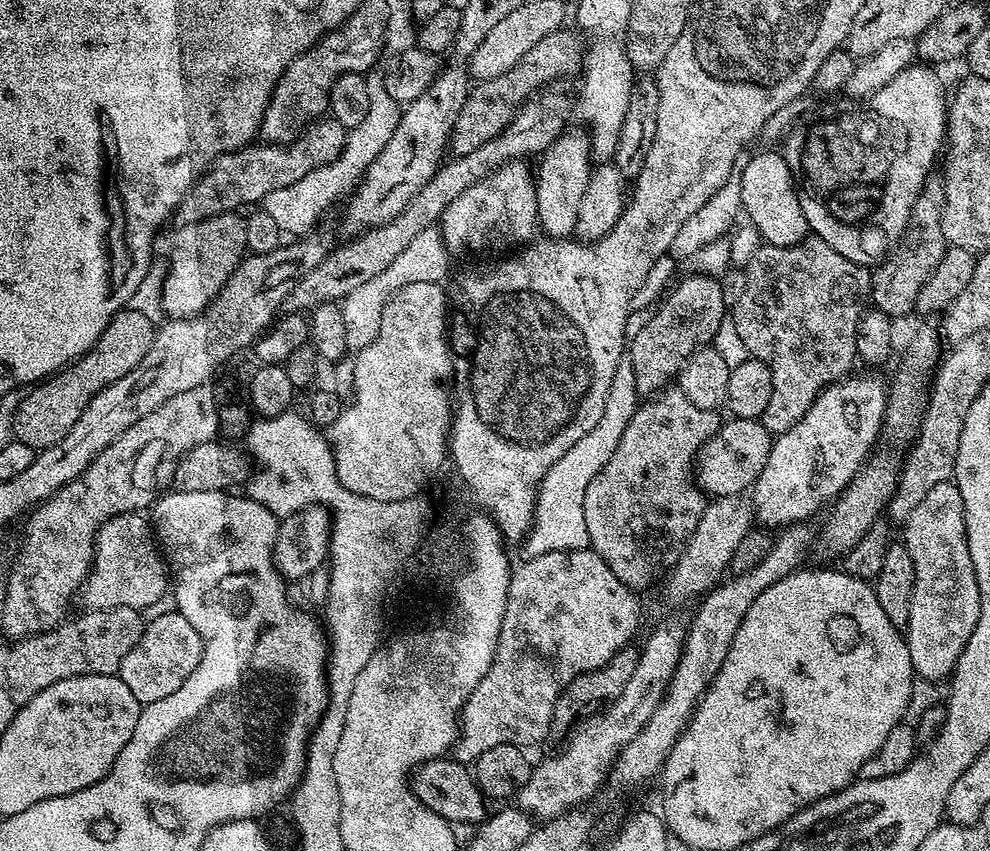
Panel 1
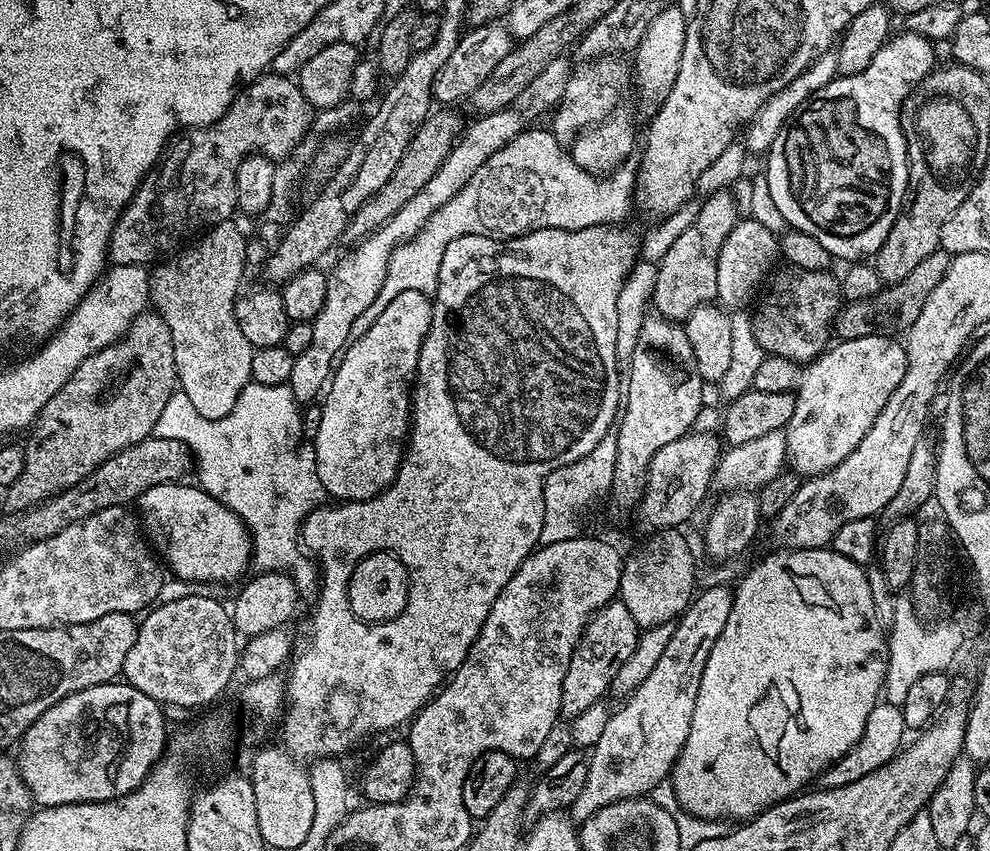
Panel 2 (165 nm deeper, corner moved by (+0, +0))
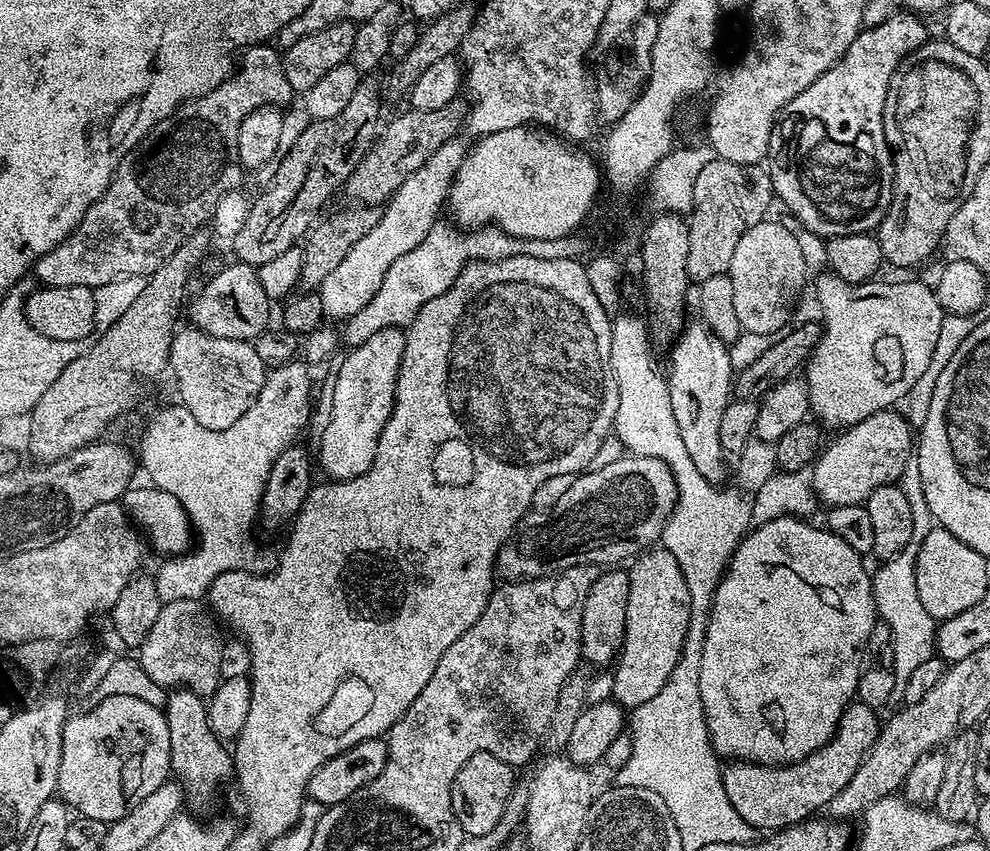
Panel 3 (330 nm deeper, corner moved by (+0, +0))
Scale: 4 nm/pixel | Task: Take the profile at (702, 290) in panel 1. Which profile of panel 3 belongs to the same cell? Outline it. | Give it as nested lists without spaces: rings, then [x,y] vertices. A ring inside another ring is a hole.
[[[722,159],[706,161],[694,182],[693,201],[687,217],[688,249],[686,270],[689,281],[723,276],[734,256],[738,238],[750,226],[762,222],[769,215],[768,207],[774,204],[772,176],[763,163],[739,164]]]

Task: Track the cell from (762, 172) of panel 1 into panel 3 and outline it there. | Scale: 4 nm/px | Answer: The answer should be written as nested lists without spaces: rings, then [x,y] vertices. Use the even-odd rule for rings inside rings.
[[[831,270],[816,280],[816,296],[824,311],[823,331],[816,349],[806,361],[808,378],[808,407],[811,415],[821,425],[843,430],[870,418],[870,414],[891,409],[903,401],[911,386],[926,370],[934,345],[937,343],[938,328],[945,316],[944,307],[938,302],[935,291],[920,280],[896,280],[893,284],[851,284],[835,276]]]

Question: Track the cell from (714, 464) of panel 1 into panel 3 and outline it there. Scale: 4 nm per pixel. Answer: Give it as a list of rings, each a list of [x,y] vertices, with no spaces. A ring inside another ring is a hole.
[[[625,454],[606,466],[579,473],[574,486],[570,486],[570,490],[558,498],[553,508],[547,509],[548,521],[545,524],[543,511],[529,511],[516,527],[514,543],[506,543],[500,548],[495,571],[499,575],[501,572],[503,579],[511,582],[533,576],[549,576],[552,572],[561,572],[579,564],[623,565],[620,564],[623,560],[628,562],[640,556],[642,550],[655,545],[663,537],[664,524],[672,517],[675,505],[676,483],[670,466],[658,458]]]

